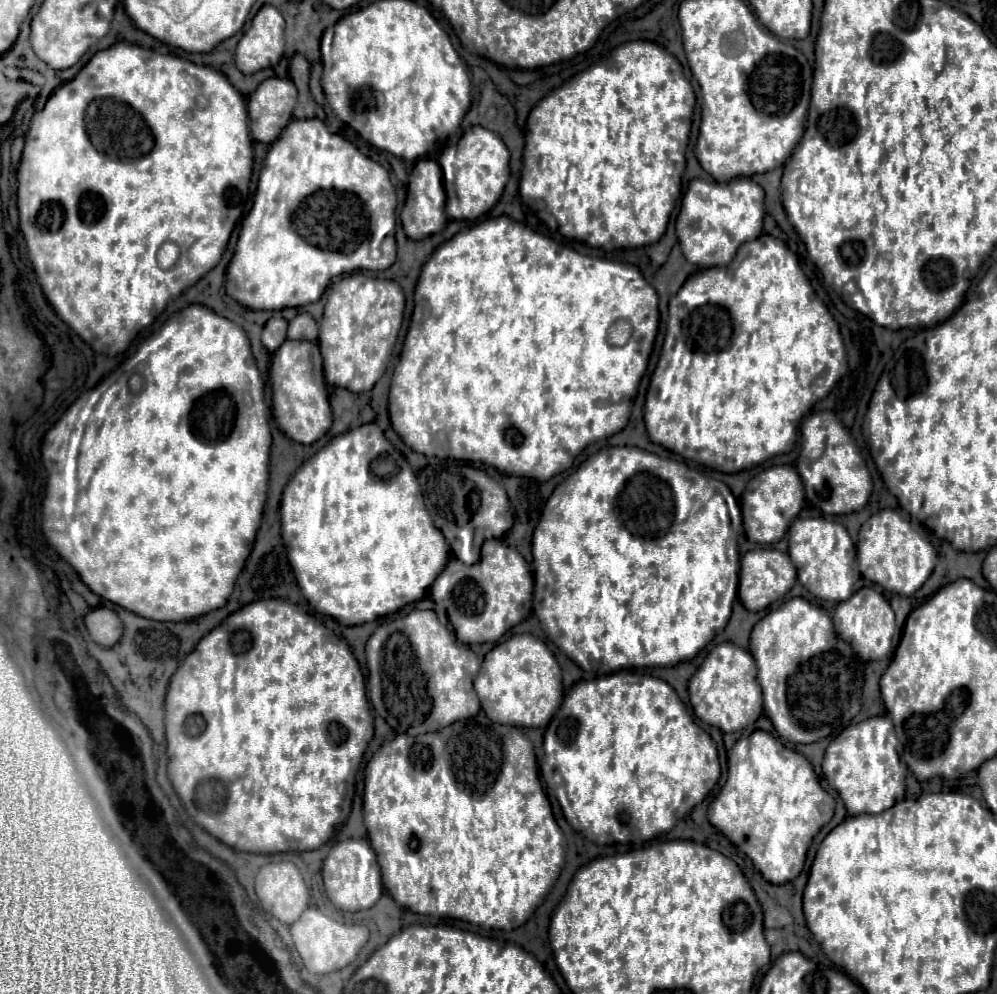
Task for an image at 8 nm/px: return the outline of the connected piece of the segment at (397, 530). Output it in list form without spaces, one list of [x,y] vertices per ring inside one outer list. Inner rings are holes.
[[[376,423],[356,427],[356,453],[352,453],[352,431],[348,431],[348,433],[334,437],[312,459],[308,459],[284,487],[282,501],[280,501],[280,515],[282,515],[282,539],[286,545],[286,551],[288,551],[288,561],[292,565],[292,571],[296,575],[296,581],[298,581],[298,587],[300,587],[304,599],[310,603],[312,609],[334,617],[342,625],[362,625],[362,623],[374,621],[378,617],[390,615],[408,603],[424,599],[428,595],[432,581],[442,573],[442,569],[448,563],[450,547],[448,547],[444,535],[434,527],[434,523],[426,511],[424,497],[422,497],[422,491],[420,491],[414,471],[410,469],[408,461],[390,445],[390,441],[384,437],[384,433],[378,429]]]

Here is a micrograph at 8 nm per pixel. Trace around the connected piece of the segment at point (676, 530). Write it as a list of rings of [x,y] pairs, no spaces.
[[[608,447],[592,455],[578,467],[566,481],[562,481],[550,495],[542,519],[534,529],[532,539],[531,568],[534,574],[533,613],[541,623],[546,635],[584,671],[594,675],[608,675],[624,667],[656,667],[676,665],[680,661],[694,659],[704,649],[720,627],[726,627],[737,597],[740,569],[738,535],[742,532],[742,514],[739,502],[722,481],[706,478],[690,469],[686,463],[659,457],[638,447]]]

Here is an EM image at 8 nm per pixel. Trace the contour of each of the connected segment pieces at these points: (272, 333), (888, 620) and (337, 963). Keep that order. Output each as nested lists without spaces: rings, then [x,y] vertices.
[[[272,317],[272,319],[268,319],[268,323],[264,325],[262,343],[264,343],[264,347],[266,347],[270,353],[274,353],[274,351],[284,343],[284,339],[286,339],[286,327],[288,327],[288,323],[286,323],[286,319],[282,319],[282,317]]]
[[[862,587],[848,601],[842,601],[834,611],[834,631],[842,637],[864,661],[882,661],[892,649],[894,611],[886,597],[872,587]]]
[[[308,907],[300,915],[300,919],[296,923],[292,923],[290,933],[294,939],[294,947],[300,953],[306,969],[310,973],[318,973],[318,975],[338,971],[338,969],[346,967],[348,963],[352,963],[370,937],[368,927],[338,923],[338,921],[326,917],[322,911],[318,911],[318,907]]]

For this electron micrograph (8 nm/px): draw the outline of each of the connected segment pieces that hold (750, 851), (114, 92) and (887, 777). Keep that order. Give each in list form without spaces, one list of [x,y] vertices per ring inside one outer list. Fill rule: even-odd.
[[[754,731],[752,735],[740,738],[728,752],[728,779],[722,793],[718,793],[708,809],[708,821],[752,859],[754,867],[766,877],[766,881],[776,885],[798,877],[814,835],[832,819],[832,815],[834,799],[818,783],[810,761],[784,747],[766,731]]]
[[[116,43],[116,45],[112,45],[112,47],[104,49],[104,51],[98,51],[98,53],[86,63],[86,67],[84,67],[72,81],[60,85],[60,87],[52,93],[52,97],[48,99],[46,107],[44,107],[40,113],[36,113],[36,117],[32,119],[32,125],[30,125],[30,129],[28,129],[28,133],[26,133],[26,145],[24,145],[24,153],[22,153],[22,163],[20,163],[20,169],[18,169],[18,193],[16,193],[16,195],[18,195],[20,229],[22,229],[22,233],[24,233],[24,239],[26,239],[26,245],[28,245],[28,257],[30,257],[34,269],[36,269],[36,277],[38,277],[38,283],[42,285],[42,291],[44,291],[46,299],[50,301],[50,305],[54,307],[54,311],[58,313],[58,317],[60,317],[64,323],[68,323],[68,325],[70,325],[70,327],[72,327],[72,329],[74,329],[74,331],[76,331],[76,333],[78,333],[94,351],[104,353],[104,355],[110,355],[110,357],[114,357],[114,355],[126,351],[126,347],[128,347],[130,341],[136,337],[136,333],[138,333],[142,327],[150,325],[150,323],[154,321],[154,315],[166,309],[168,301],[176,299],[182,291],[186,291],[188,287],[192,287],[200,277],[204,277],[212,267],[218,265],[218,261],[220,261],[220,257],[222,257],[222,253],[224,253],[224,249],[226,249],[226,245],[228,245],[228,239],[230,239],[231,233],[242,216],[242,207],[240,207],[240,205],[244,205],[246,199],[248,199],[248,183],[250,183],[252,177],[252,163],[254,163],[254,159],[252,159],[252,137],[250,137],[248,121],[246,121],[246,119],[248,119],[246,101],[244,101],[244,97],[232,87],[232,83],[226,79],[224,73],[220,73],[220,71],[216,71],[216,69],[210,69],[210,67],[206,67],[206,65],[200,67],[200,65],[196,65],[196,63],[190,63],[190,61],[180,59],[180,57],[175,55],[162,54],[157,51],[152,51],[152,49],[144,49],[144,47],[132,45],[132,43]]]
[[[888,715],[872,717],[846,727],[826,749],[822,771],[830,787],[834,787],[848,813],[882,813],[905,797],[905,776],[908,767],[896,751],[898,739]]]

